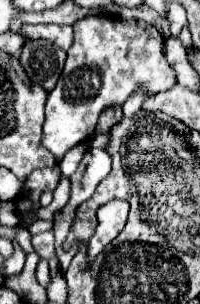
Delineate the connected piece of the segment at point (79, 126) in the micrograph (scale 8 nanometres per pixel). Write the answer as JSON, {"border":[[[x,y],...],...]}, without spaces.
{"border":[[[89,16],[75,22],[73,30],[75,42],[67,52],[63,74],[45,104],[43,146],[57,160],[95,134],[105,108],[123,106],[137,88],[155,96],[177,84],[177,74],[163,52],[163,36],[157,30],[117,16]]]}

